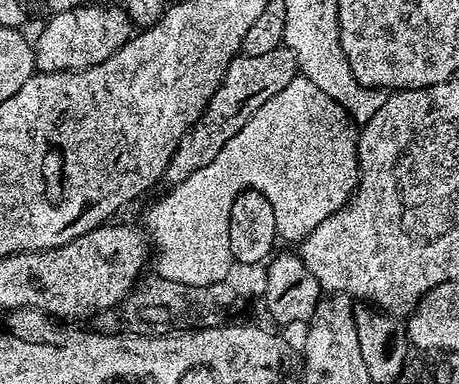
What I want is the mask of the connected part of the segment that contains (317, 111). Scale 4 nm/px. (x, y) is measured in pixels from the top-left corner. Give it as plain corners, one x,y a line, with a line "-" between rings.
300,75
291,79
279,95
271,95
231,139
207,163
207,167
199,167
187,179
172,186
166,197
161,197
153,205
153,210
143,222
147,236
151,242
152,252
157,257
156,276
171,279
175,283
187,283
191,287
214,285
228,278
228,273
235,269
231,255
231,239
229,238
229,220
231,219
231,203
245,189
254,189
267,195
267,203
275,207
275,223
278,238
290,237
293,243
300,243
315,227
331,215
335,215
348,203
357,189
357,135
355,122
349,112
331,95
319,91
311,79

